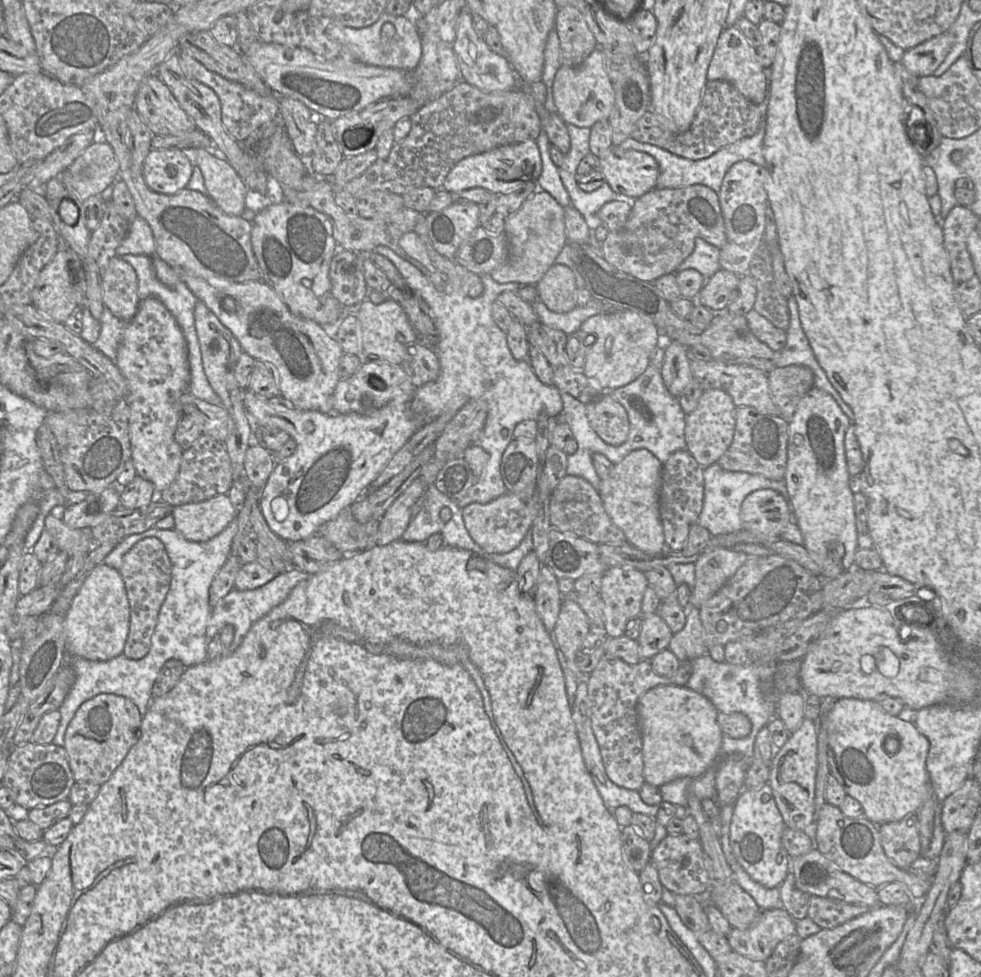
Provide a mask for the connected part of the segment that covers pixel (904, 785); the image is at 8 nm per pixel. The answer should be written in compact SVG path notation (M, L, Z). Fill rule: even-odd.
M841 698L835 699L825 721L830 775L861 803L864 817L876 825L899 821L932 797L926 768L930 743L907 714L890 715L876 701ZM887 738L894 738L893 750L885 749Z

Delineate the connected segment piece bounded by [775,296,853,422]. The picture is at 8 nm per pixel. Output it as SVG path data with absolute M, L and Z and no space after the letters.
M791 296L788 301L791 313L789 327L786 330L786 345L783 349L775 351L777 353L775 354L775 366L780 368L790 365L802 365L811 368L814 373L813 387L829 393L852 422L853 413L851 408L842 400L839 393L831 385L815 358L800 322L798 304L795 297Z

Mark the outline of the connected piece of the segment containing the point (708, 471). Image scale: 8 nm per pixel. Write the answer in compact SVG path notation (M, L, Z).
M718 463L703 467L704 498L697 524L706 528L712 536L737 532L743 529L740 517L743 500L750 493L761 489L772 489L786 499L788 497L784 481L776 481L761 475L724 470Z

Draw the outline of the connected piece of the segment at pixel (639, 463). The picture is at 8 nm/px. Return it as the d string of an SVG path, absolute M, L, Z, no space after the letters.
M647 449L630 452L621 462L614 464L609 476L602 479L597 492L604 509L612 522L625 534L627 541L647 554L657 554L665 550L665 537L659 513L659 493L663 463Z

